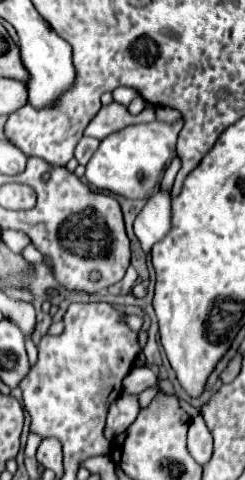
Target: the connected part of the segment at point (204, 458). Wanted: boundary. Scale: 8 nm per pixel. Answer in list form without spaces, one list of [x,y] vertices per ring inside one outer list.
[[[201,416],[191,418],[191,426],[189,426],[189,438],[187,438],[187,446],[189,452],[193,454],[193,458],[199,464],[209,462],[211,454],[213,454],[213,436],[209,432],[209,428],[205,426]]]

